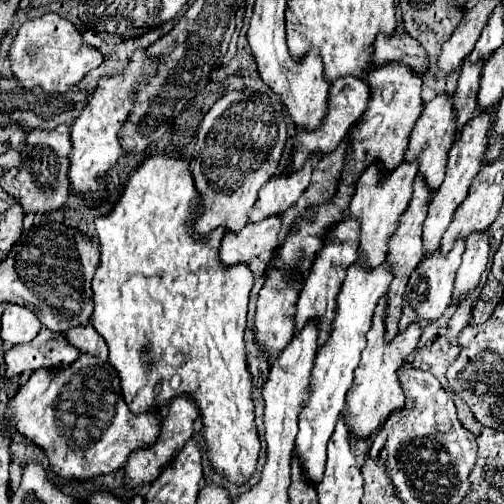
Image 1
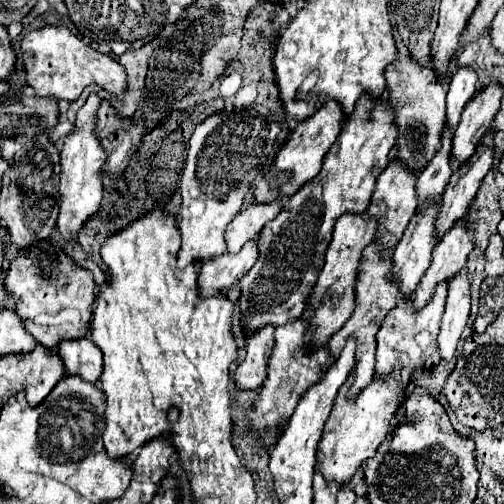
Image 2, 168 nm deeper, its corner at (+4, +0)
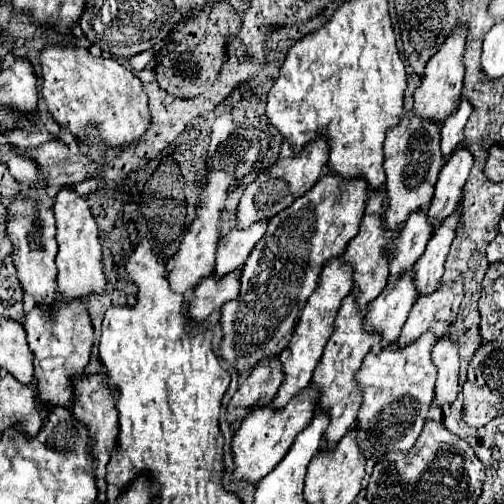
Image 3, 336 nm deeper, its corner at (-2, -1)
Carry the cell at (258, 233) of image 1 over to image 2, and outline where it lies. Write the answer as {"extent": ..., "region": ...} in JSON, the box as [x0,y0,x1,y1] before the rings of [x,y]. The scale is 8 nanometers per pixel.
{"extent":[198,240,260,296],"region":[[[250,240],[238,254],[222,254],[216,260],[204,262],[198,276],[200,296],[212,296],[220,290],[228,290],[252,268],[252,264],[256,264],[258,254],[260,250],[256,248],[256,240]]]}

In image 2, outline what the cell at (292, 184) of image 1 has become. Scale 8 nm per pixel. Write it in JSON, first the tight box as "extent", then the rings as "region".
{"extent":[226,200,282,252],"region":[[[282,200],[272,204],[250,204],[242,212],[234,216],[234,220],[226,228],[228,252],[238,252],[248,240],[254,240],[266,222],[274,220],[282,210]]]}

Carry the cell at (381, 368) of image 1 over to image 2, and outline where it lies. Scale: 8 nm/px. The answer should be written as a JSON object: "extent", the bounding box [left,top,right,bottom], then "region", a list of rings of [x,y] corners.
{"extent":[318,368,406,484],"region":[[[394,368],[388,376],[376,376],[372,380],[372,384],[368,384],[356,398],[348,398],[348,392],[350,392],[350,386],[352,386],[352,376],[354,376],[354,372],[348,376],[346,384],[340,388],[340,392],[336,396],[336,402],[334,402],[334,408],[330,412],[330,418],[326,420],[322,440],[318,442],[318,466],[320,466],[320,472],[324,476],[328,476],[326,480],[336,480],[338,484],[348,482],[352,478],[352,474],[356,472],[356,468],[364,460],[368,460],[368,458],[372,458],[376,454],[378,444],[386,438],[390,428],[396,426],[396,420],[398,420],[396,414],[400,410],[400,398],[404,396],[404,390],[406,390],[406,384],[400,378],[400,368]]]}

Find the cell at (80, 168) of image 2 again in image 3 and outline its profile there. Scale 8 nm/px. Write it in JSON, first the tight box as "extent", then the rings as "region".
{"extent":[54,187,106,301],"region":[[[64,187],[54,199],[56,219],[56,241],[58,241],[58,287],[64,301],[86,299],[106,291],[106,277],[102,271],[102,247],[98,241],[98,227],[90,213],[86,199],[78,197],[76,191]]]}

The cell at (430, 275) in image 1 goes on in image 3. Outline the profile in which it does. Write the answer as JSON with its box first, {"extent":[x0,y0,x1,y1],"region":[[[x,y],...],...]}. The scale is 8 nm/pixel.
{"extent":[354,333,436,463],"region":[[[424,333],[412,345],[398,347],[394,343],[364,357],[362,369],[354,379],[362,385],[362,405],[358,409],[356,429],[360,431],[358,445],[362,445],[362,453],[366,453],[368,463],[380,461],[386,453],[408,453],[414,447],[434,399],[436,369],[430,359],[434,343],[434,335]]]}

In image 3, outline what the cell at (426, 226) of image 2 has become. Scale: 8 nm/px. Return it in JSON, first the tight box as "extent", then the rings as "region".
{"extent":[364,273,418,347],"region":[[[406,273],[400,279],[390,281],[386,289],[368,305],[364,327],[382,337],[382,347],[396,343],[416,297],[418,293],[412,283],[412,273]]]}

